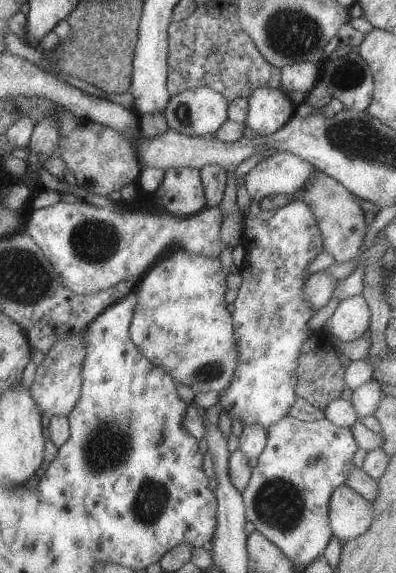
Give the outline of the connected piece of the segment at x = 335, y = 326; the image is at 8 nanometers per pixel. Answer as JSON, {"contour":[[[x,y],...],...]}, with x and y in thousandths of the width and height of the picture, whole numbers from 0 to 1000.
{"contour":[[[907,513],[859,525],[826,562],[833,581],[856,595],[886,597],[927,578],[934,557],[932,536]]]}

